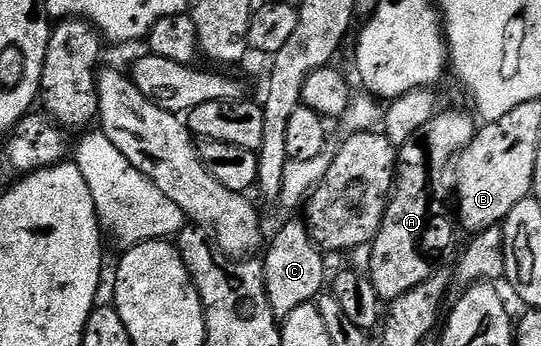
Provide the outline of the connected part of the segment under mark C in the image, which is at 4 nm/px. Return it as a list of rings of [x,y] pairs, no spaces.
[[[301,219],[290,220],[278,233],[274,236],[274,241],[265,249],[264,255],[264,271],[266,274],[266,293],[268,294],[268,302],[272,306],[274,315],[284,318],[288,314],[292,314],[292,310],[296,310],[296,306],[304,306],[305,304],[317,301],[318,297],[323,295],[325,286],[328,284],[328,276],[326,280],[326,260],[321,248],[314,243],[314,239],[310,236],[310,229],[306,227]]]

